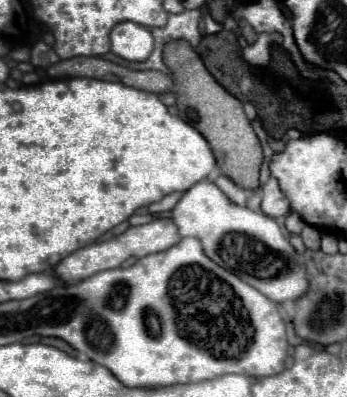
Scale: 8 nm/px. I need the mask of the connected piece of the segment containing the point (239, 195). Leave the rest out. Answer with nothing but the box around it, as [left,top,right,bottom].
[214,175,248,207]

